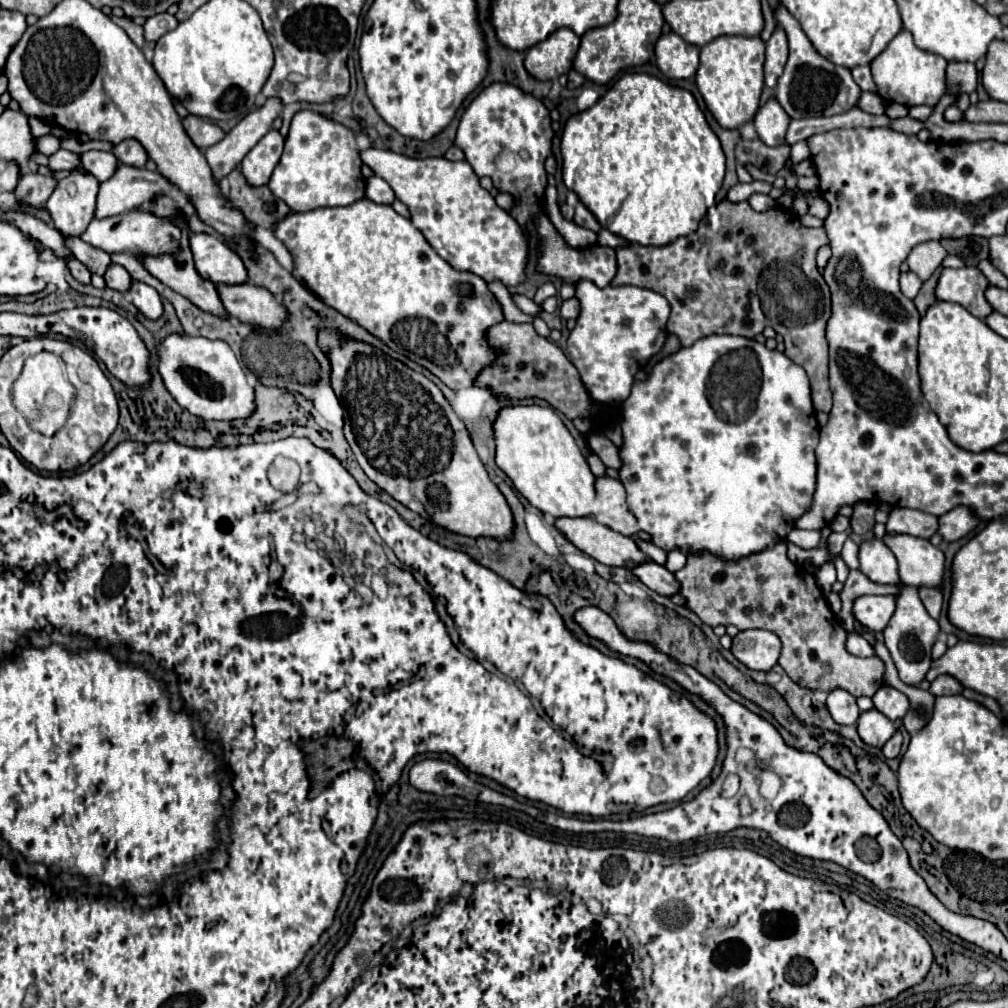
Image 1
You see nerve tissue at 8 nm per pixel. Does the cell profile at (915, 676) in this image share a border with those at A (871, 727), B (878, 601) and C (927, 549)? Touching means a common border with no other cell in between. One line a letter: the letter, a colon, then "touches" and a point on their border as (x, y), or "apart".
A: apart
B: touches (892, 614)
C: touches (910, 586)

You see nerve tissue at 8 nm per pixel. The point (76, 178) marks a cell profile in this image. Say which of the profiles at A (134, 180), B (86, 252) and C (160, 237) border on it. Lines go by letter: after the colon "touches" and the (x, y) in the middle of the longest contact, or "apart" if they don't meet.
A: touches (96, 199)
B: touches (71, 235)
C: touches (86, 226)

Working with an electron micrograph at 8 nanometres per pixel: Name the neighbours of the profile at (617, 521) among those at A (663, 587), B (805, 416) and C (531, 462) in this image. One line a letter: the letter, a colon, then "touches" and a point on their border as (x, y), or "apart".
A: apart
B: touches (629, 505)
C: touches (596, 497)

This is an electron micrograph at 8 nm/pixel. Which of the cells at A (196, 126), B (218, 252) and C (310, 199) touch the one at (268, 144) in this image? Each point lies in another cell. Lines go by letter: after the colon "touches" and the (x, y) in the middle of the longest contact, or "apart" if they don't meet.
A: apart
B: apart
C: touches (278, 160)

